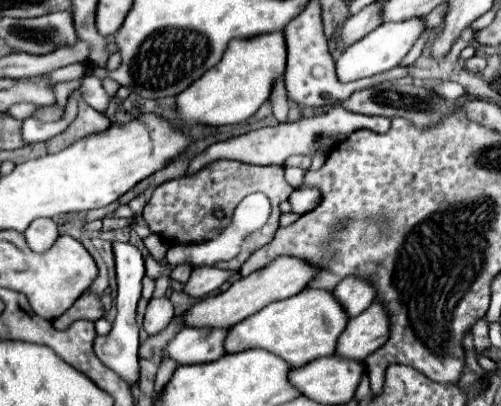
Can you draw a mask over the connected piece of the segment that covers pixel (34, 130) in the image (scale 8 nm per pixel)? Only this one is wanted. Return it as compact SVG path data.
M68 100L66 110L64 110L64 116L60 120L56 120L56 122L42 122L42 120L36 120L36 118L24 120L22 136L30 144L44 142L44 140L48 140L48 138L64 132L64 128L74 120L74 116L76 116L76 102L74 100Z

